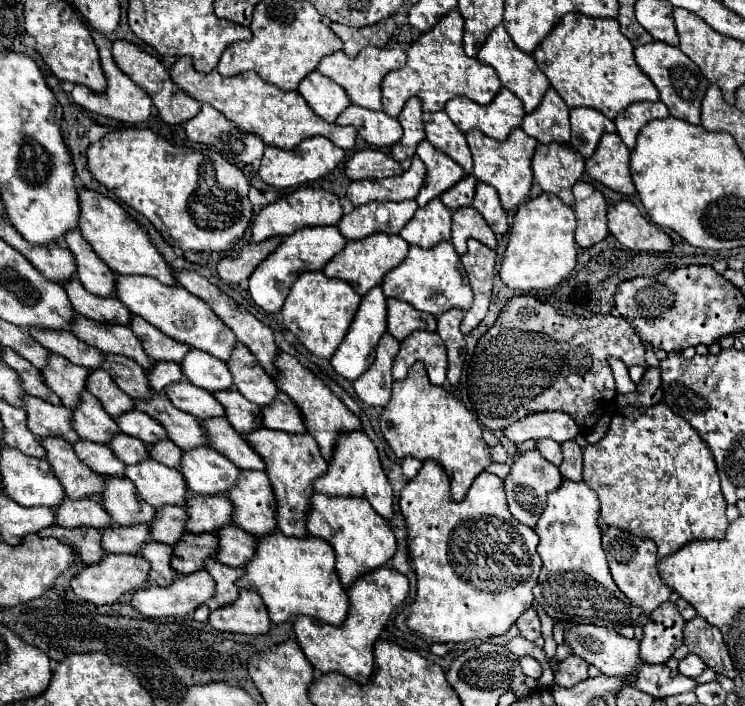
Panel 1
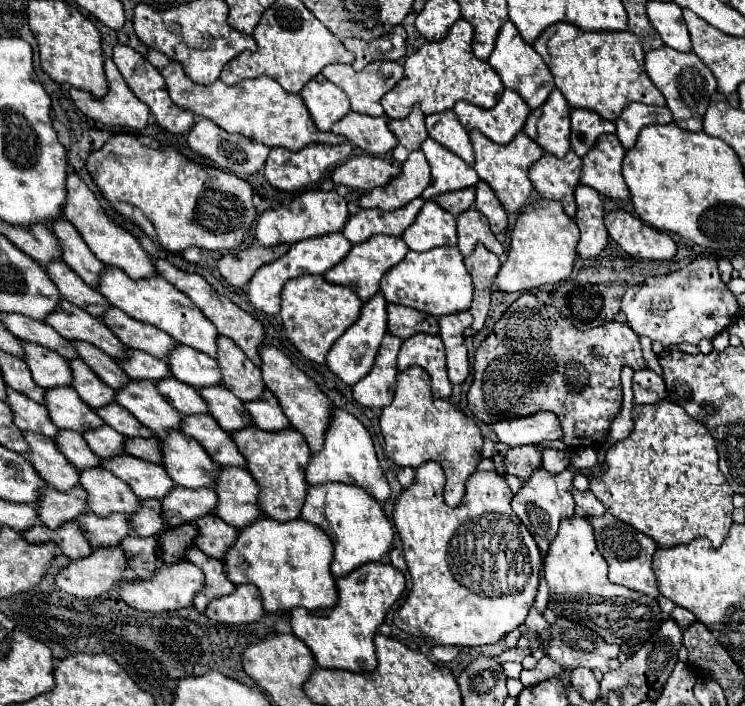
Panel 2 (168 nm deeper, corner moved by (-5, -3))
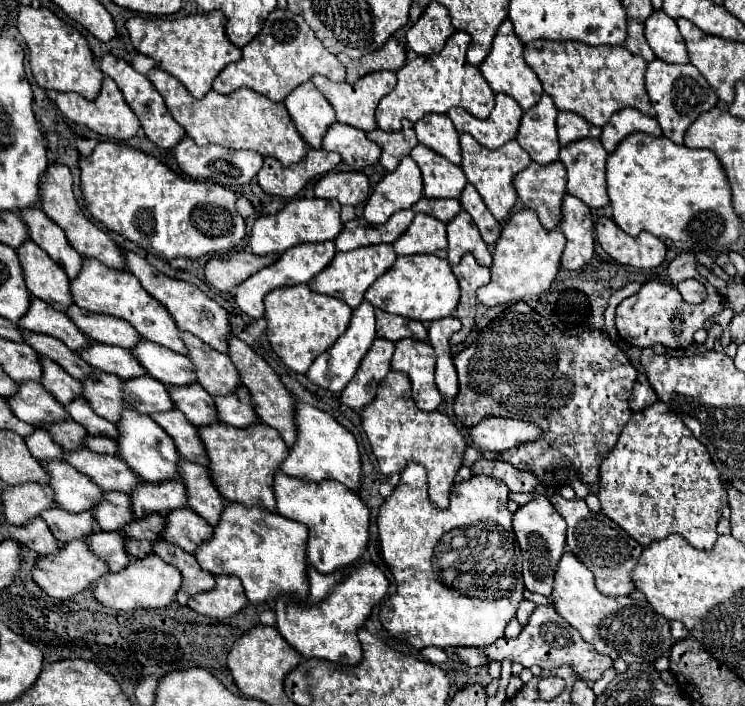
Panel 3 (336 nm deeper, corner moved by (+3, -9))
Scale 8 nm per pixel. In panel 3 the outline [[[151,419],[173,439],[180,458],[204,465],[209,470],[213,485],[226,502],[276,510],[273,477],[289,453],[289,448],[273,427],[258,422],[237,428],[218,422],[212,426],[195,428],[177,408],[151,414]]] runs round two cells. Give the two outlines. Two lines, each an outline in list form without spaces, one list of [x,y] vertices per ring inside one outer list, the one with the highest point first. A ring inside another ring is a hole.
[[[173,408],[171,411],[151,414],[151,419],[161,427],[162,431],[165,431],[166,435],[169,435],[170,439],[173,439],[180,458],[207,468],[209,459],[202,440],[198,436],[197,428],[187,421],[179,409]]]
[[[218,422],[212,426],[197,428],[197,433],[209,459],[206,468],[209,470],[209,477],[226,502],[276,510],[273,477],[289,453],[279,432],[261,422],[242,428]]]

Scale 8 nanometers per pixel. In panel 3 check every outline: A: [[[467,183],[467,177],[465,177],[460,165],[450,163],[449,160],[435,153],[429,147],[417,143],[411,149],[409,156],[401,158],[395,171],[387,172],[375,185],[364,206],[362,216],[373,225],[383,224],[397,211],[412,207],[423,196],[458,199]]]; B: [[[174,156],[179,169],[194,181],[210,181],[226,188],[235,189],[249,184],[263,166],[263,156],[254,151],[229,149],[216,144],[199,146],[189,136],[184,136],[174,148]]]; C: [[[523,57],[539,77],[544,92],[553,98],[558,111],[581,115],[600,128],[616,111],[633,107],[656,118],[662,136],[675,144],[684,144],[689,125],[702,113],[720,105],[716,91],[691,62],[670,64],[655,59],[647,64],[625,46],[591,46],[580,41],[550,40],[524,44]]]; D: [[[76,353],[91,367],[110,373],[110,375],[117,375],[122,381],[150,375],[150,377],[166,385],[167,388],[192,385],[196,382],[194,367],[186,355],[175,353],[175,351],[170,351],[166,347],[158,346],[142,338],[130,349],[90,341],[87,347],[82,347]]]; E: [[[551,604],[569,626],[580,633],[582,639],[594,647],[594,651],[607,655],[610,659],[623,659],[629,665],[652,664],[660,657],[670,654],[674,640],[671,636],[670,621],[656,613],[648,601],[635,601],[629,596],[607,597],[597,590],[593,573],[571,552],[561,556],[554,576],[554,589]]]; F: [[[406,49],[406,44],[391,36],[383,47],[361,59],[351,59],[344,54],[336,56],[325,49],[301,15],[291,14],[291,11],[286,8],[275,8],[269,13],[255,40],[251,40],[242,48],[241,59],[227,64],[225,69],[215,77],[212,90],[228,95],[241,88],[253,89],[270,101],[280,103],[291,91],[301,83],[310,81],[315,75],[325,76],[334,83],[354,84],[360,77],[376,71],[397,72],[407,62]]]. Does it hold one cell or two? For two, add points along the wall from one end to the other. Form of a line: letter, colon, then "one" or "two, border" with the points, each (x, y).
A: two, border (409, 155), (420, 170), (423, 186), (422, 193), (424, 195)
B: one
C: two, border (647, 64), (644, 72), (644, 87), (656, 117)
D: two, border (130, 349), (130, 352), (146, 374)
E: one
F: two, border (338, 56), (338, 60), (345, 67), (346, 81)

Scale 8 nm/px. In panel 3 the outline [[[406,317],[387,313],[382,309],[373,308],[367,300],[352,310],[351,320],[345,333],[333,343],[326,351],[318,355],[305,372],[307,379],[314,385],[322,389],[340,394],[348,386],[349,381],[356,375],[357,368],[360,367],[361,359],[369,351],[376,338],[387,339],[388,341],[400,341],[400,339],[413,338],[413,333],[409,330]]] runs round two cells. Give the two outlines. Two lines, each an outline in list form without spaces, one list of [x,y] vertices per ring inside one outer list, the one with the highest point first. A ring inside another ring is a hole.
[[[367,300],[352,310],[351,320],[345,333],[333,343],[326,351],[318,355],[305,372],[307,379],[314,385],[318,385],[322,389],[340,394],[348,386],[349,381],[356,375],[357,368],[360,367],[361,359],[369,351],[373,341],[376,339],[376,317],[374,308]]]
[[[374,308],[376,317],[376,338],[388,341],[400,341],[400,339],[413,338],[413,333],[408,328],[406,317],[387,313],[382,309]]]

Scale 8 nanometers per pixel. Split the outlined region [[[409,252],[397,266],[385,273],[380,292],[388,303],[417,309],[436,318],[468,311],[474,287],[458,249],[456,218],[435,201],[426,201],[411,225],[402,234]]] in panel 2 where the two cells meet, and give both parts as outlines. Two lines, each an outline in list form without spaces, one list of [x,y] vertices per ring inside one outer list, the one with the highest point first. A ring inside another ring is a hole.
[[[426,201],[402,238],[409,250],[417,252],[458,246],[456,218],[435,201]]]
[[[443,246],[425,252],[409,250],[397,266],[385,273],[380,283],[380,292],[388,303],[410,307],[422,314],[441,318],[468,311],[474,287],[472,277],[464,264],[464,255],[459,252],[458,246]]]

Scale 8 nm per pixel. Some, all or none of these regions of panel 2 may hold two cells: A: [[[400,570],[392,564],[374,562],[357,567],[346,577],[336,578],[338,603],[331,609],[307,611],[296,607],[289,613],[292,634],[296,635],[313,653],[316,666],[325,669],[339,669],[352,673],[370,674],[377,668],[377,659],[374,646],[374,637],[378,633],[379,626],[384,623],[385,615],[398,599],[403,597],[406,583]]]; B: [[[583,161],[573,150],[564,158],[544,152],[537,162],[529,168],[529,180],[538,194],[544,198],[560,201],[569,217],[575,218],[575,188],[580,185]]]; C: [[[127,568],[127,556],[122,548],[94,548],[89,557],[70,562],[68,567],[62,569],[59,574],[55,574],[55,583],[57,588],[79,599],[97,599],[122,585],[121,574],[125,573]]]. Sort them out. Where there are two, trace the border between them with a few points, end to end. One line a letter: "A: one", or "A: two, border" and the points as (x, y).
A: one
B: one
C: one

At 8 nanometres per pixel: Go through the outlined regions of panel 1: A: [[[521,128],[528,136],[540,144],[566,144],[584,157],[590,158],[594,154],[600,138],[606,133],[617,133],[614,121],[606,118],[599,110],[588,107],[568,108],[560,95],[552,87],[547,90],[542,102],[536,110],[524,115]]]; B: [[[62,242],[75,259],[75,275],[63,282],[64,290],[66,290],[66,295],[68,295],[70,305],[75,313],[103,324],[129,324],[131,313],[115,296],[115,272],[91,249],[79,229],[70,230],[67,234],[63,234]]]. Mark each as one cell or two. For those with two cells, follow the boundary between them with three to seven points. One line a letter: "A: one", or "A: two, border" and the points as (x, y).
A: two, border (571, 109), (568, 112), (570, 125), (569, 142)
B: two, border (75, 275), (92, 293), (102, 296), (114, 295)

